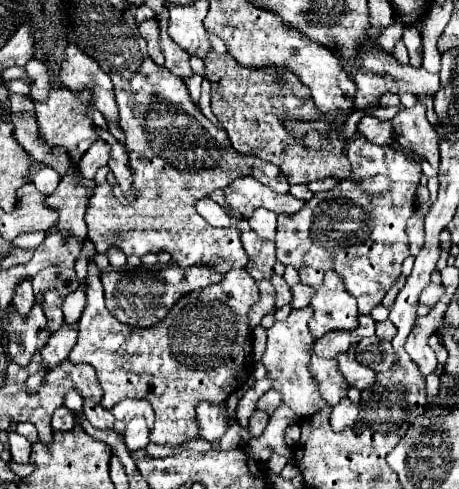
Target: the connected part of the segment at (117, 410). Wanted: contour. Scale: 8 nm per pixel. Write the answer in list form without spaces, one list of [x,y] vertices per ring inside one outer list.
[[[132,398],[122,400],[112,408],[112,414],[116,420],[122,420],[122,422],[130,422],[134,416],[144,416],[148,426],[150,428],[154,426],[154,410],[148,400],[132,400]]]

